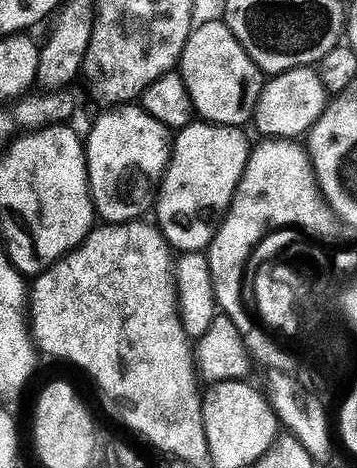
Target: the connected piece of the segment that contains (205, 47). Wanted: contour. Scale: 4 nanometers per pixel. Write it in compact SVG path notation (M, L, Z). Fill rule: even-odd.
M220 19L213 20L210 24L198 23L193 30L193 36L187 42L185 52L181 56L179 75L185 79L185 85L189 96L193 99L193 106L196 115L202 121L211 124L223 124L227 128L241 128L245 123L252 121L255 116L255 109L263 93L262 73L257 63L249 57L237 35L229 29L229 25Z

